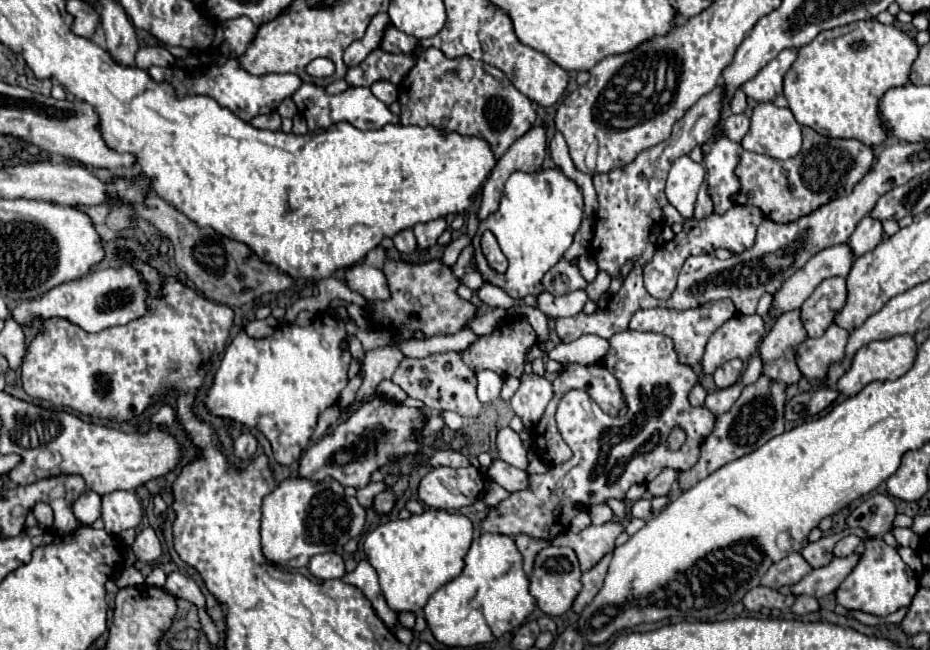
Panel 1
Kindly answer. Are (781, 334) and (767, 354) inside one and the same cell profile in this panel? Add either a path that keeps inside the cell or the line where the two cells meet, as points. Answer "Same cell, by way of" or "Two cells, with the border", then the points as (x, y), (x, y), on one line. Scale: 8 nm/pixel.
Same cell, by way of (769, 346)

